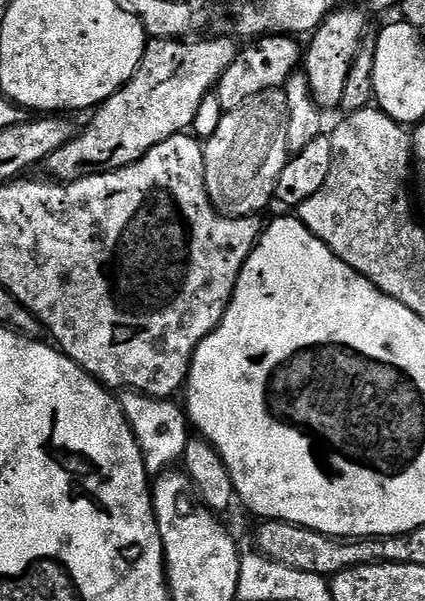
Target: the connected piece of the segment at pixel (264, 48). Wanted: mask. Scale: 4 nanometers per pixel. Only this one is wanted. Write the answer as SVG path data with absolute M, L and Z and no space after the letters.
M267 34L251 42L254 42L251 46L243 45L241 49L239 49L238 54L234 58L234 63L222 73L222 78L218 81L216 93L220 100L220 108L223 112L234 110L244 100L256 96L256 92L276 90L284 87L286 81L296 73L300 63L303 61L304 50L301 45L298 47L299 39L297 37L288 34Z

